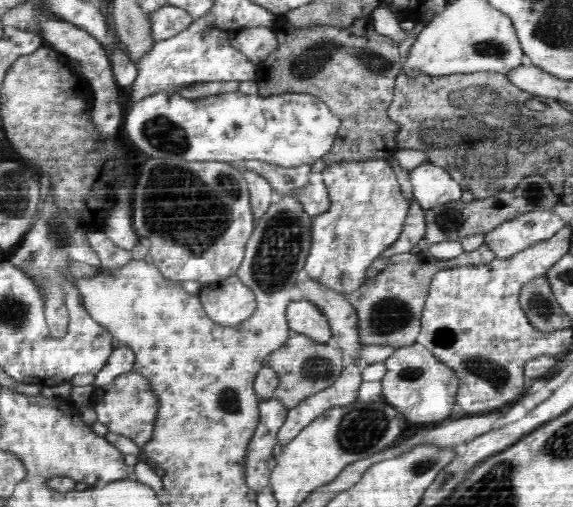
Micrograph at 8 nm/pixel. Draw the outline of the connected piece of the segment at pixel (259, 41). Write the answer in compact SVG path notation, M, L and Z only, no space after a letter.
M243 27L233 33L230 44L258 64L277 49L276 32L272 27Z

